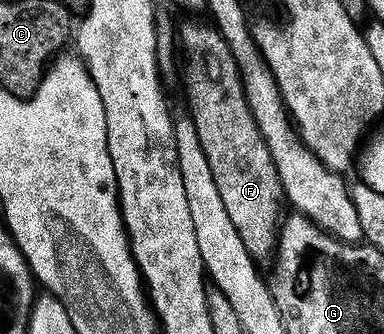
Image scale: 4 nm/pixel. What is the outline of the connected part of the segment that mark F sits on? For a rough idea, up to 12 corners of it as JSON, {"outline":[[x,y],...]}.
{"outline":[[214,23],[177,28],[186,111],[245,250],[274,253],[283,184]]}

